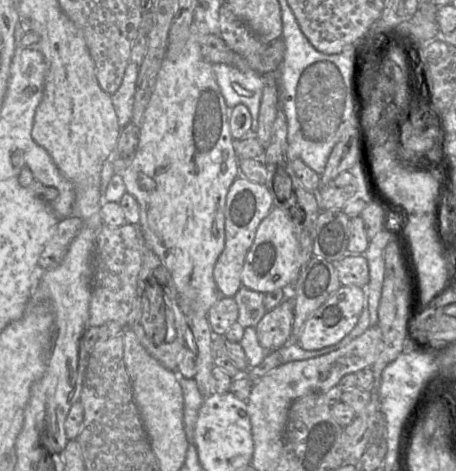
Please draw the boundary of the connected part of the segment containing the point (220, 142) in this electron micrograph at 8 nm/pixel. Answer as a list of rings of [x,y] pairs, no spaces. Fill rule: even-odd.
[[[192,33],[177,59],[171,59],[168,56],[165,56],[163,59],[157,75],[155,87],[143,115],[138,146],[130,165],[123,173],[122,179],[126,188],[126,193],[132,195],[138,203],[139,228],[145,244],[156,254],[169,271],[178,295],[187,296],[191,300],[195,301],[201,307],[201,310],[208,312],[221,297],[213,278],[213,269],[219,255],[224,249],[226,196],[234,180],[240,176],[240,172],[238,167],[239,159],[235,154],[233,137],[230,133],[229,108],[227,107],[217,84],[212,64],[203,59],[199,37],[199,33]]]

